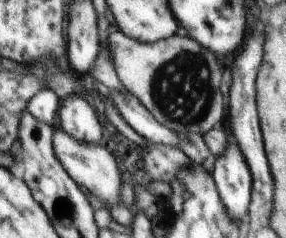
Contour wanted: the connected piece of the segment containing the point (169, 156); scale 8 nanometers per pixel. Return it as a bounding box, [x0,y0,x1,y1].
[139,142,192,184]

